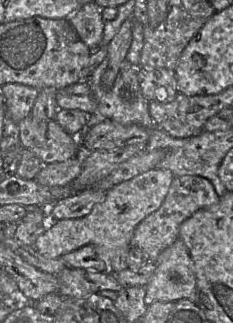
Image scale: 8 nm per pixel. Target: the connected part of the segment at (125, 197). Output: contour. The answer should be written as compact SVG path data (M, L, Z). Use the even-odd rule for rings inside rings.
M155 168L143 172L132 179L121 182L107 191L104 201L94 205L91 212L82 218L52 220L43 233L34 242L34 248L42 256L49 259L57 259L71 251L85 245L94 245L99 257L108 265L108 272L116 273L128 268L127 258L131 249L130 242L136 226L148 215L155 212L162 205L174 174L166 168Z

